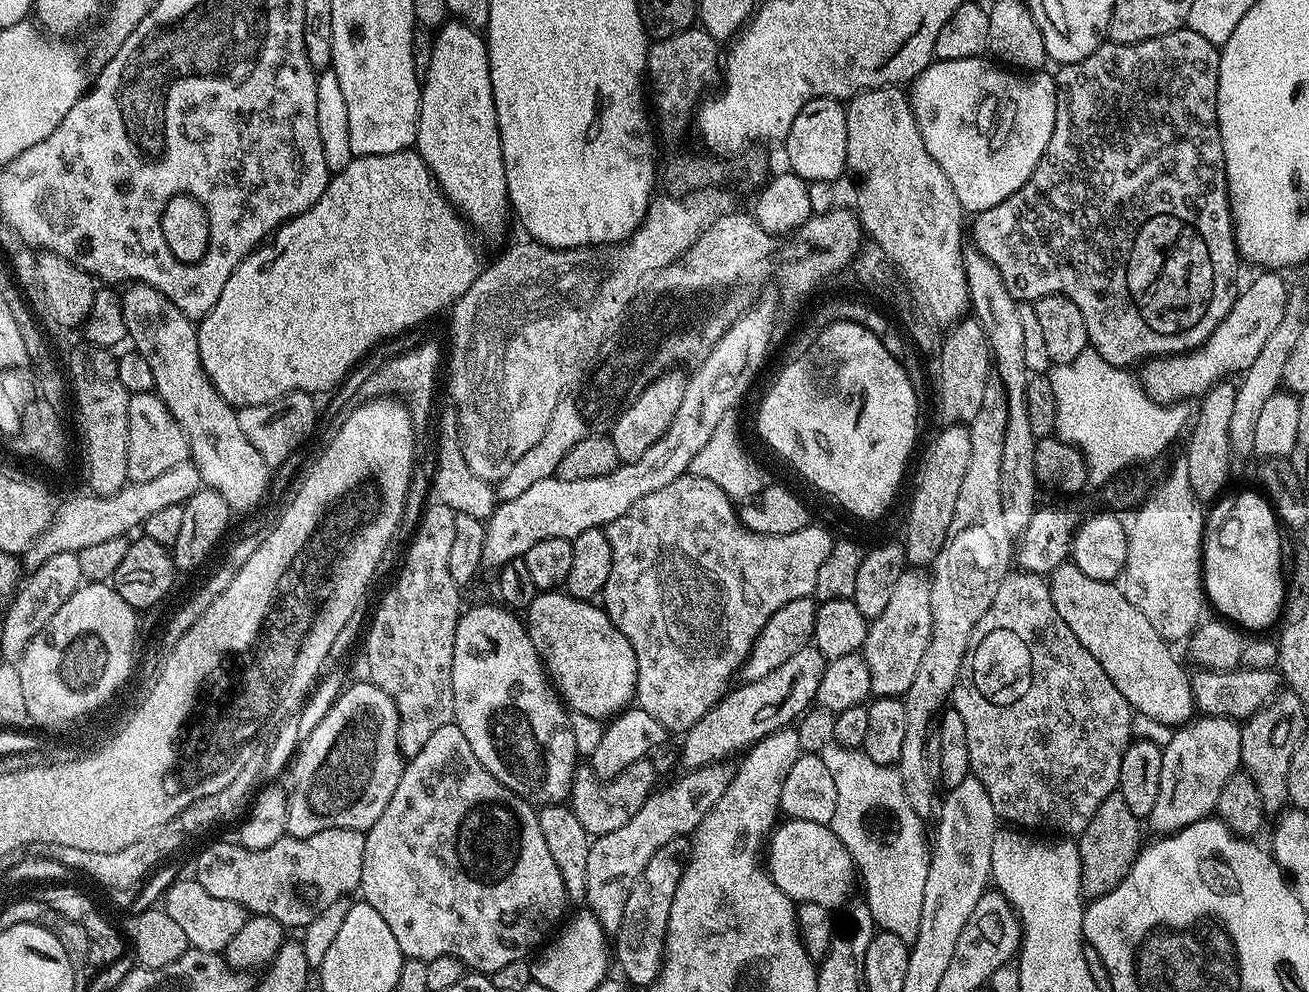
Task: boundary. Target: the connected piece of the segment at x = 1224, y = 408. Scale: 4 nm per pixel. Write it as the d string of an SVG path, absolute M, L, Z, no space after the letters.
M1221 382L1204 393L1194 416L1192 437L1188 440L1188 476L1196 487L1197 496L1205 501L1212 500L1228 484L1228 475L1232 472L1234 455L1231 448L1231 419L1234 415L1237 385Z

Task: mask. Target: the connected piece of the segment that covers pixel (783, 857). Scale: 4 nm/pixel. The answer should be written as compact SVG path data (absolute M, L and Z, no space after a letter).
M795 818L785 821L773 836L771 833L766 848L766 864L775 883L798 902L820 903L827 909L831 909L832 904L842 903L856 884L858 864L852 849L845 844L835 827Z

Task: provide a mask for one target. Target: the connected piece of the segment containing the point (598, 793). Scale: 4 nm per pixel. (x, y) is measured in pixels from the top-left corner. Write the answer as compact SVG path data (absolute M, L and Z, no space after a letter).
M645 758L632 764L629 768L617 771L613 780L588 780L577 787L570 797L570 807L578 814L578 818L593 837L599 838L610 830L619 830L642 810L642 806L649 800L652 793L657 791L656 770L657 761Z

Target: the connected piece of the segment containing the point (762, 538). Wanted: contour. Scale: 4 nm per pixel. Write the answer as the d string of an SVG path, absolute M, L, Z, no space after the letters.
M687 474L679 477L672 484L658 490L657 493L638 501L635 508L618 521L620 528L620 548L618 552L618 580L620 576L620 600L624 603L624 608L644 627L644 636L648 639L648 660L646 656L646 667L640 673L640 685L638 688L638 704L654 718L662 722L664 728L669 733L687 733L699 722L703 716L707 715L712 708L716 707L730 691L733 683L732 675L739 673L745 667L746 661L751 657L756 641L760 639L760 633L768 627L769 620L786 602L794 602L794 598L812 596L815 588L820 584L820 571L824 563L832 554L834 536L831 536L824 528L809 526L798 530L794 534L778 534L777 536L767 536L761 532L754 532L750 528L745 528L738 515L737 505L733 498L727 495L723 489L719 488L710 478L697 474Z

